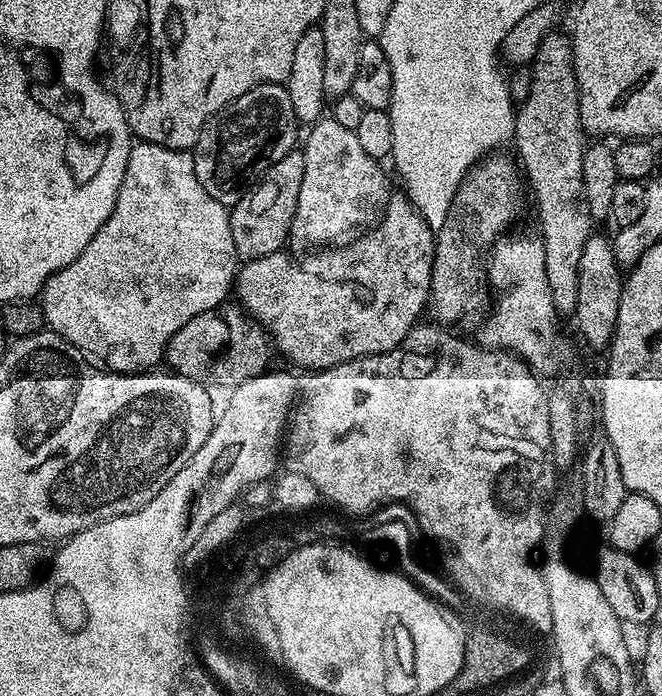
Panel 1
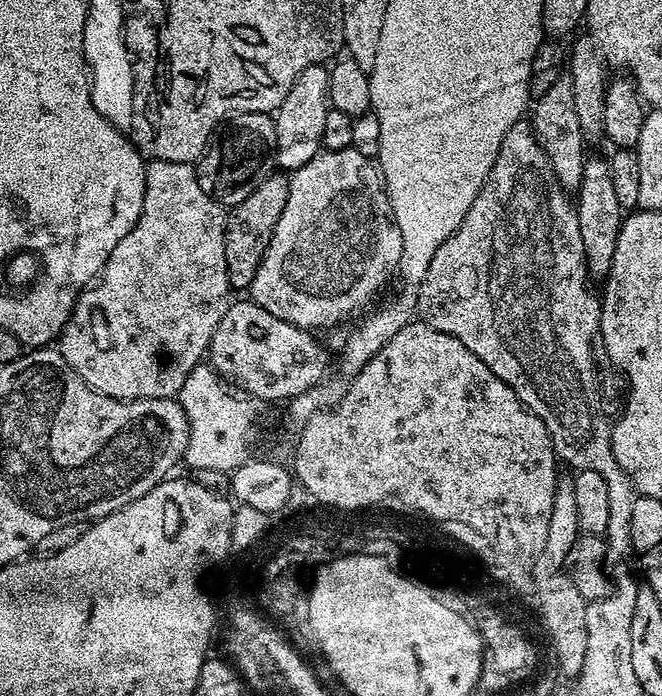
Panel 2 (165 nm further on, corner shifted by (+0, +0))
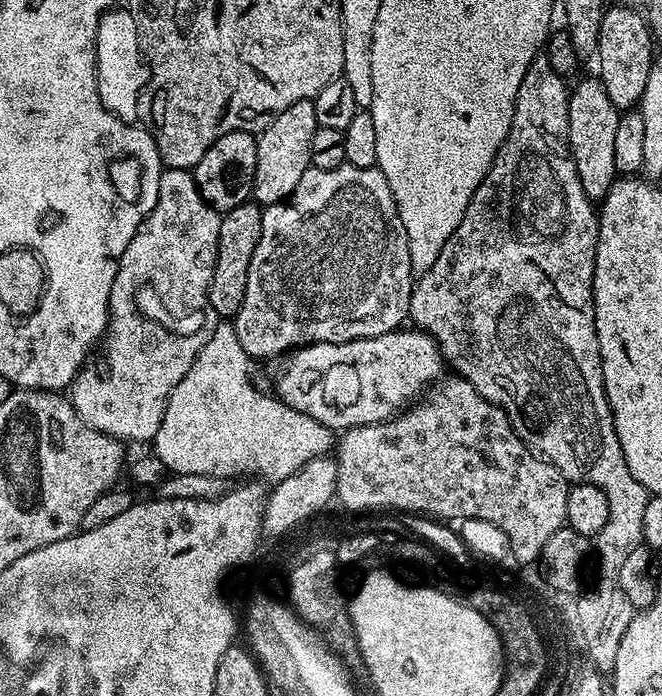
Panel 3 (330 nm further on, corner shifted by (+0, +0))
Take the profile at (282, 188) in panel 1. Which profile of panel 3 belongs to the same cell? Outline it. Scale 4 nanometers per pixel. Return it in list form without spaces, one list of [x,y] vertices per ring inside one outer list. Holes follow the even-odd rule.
[[[255,202],[239,204],[234,210],[223,213],[218,230],[218,254],[214,262],[214,278],[208,291],[210,306],[220,318],[235,317],[242,306],[242,298],[246,294],[246,278],[250,274],[250,258],[254,258],[254,250],[258,246],[258,238],[262,238],[261,205]]]

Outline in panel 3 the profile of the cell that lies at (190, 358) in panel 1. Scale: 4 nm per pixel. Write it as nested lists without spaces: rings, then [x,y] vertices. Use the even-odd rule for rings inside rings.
[[[404,331],[341,344],[306,344],[297,348],[294,354],[283,357],[275,395],[286,406],[310,414],[310,418],[333,430],[391,420],[437,383],[442,376],[440,371],[446,368],[440,347],[428,333]]]

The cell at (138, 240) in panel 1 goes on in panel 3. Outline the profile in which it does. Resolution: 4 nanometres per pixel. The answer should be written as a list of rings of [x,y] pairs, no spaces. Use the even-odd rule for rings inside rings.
[[[165,167],[161,171],[160,181],[158,182],[158,202],[154,206],[154,210],[150,210],[150,214],[142,222],[142,226],[134,234],[134,238],[130,238],[130,246],[126,246],[126,254],[122,254],[120,265],[118,266],[118,274],[112,283],[110,306],[108,307],[108,330],[105,332],[102,341],[104,360],[98,361],[97,364],[95,362],[85,364],[80,369],[75,380],[72,381],[70,399],[77,417],[82,422],[86,422],[86,426],[90,426],[94,430],[112,437],[113,441],[116,442],[120,442],[120,440],[155,441],[158,434],[158,426],[162,426],[162,418],[166,414],[166,402],[170,398],[174,386],[178,386],[178,382],[182,382],[182,378],[186,378],[186,370],[190,370],[190,366],[194,366],[194,358],[198,358],[202,346],[206,346],[206,342],[210,342],[210,334],[214,334],[218,323],[217,314],[210,306],[208,291],[214,278],[214,262],[218,254],[220,217],[221,213],[215,212],[204,201],[202,194],[198,194],[196,177],[189,169]]]

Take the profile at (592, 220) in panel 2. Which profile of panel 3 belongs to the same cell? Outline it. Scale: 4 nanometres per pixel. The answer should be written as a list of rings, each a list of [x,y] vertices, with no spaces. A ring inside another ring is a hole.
[[[599,78],[579,80],[571,85],[568,93],[568,149],[572,152],[582,190],[586,190],[589,200],[600,202],[618,178],[614,166],[614,138],[622,112],[610,102],[610,94],[606,94],[606,86]]]

